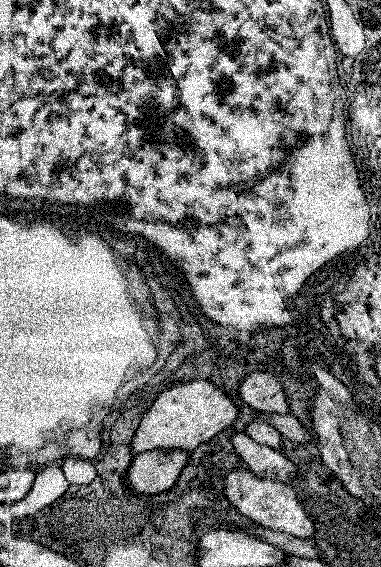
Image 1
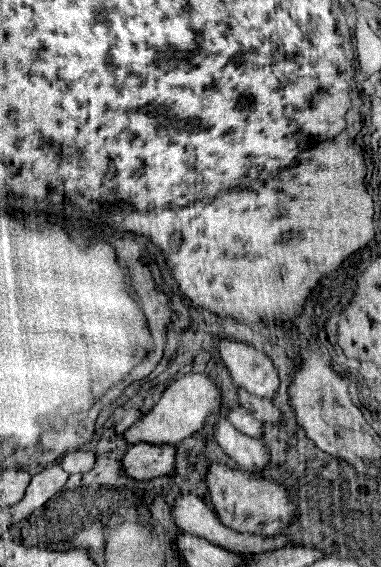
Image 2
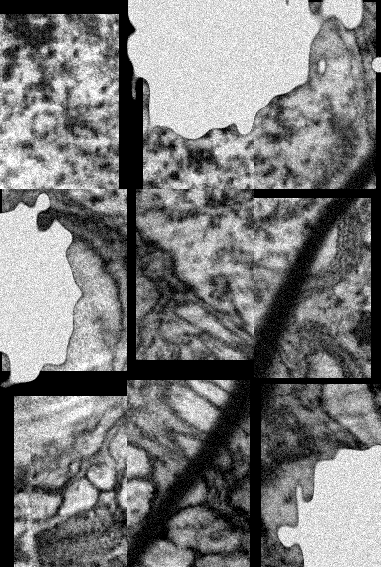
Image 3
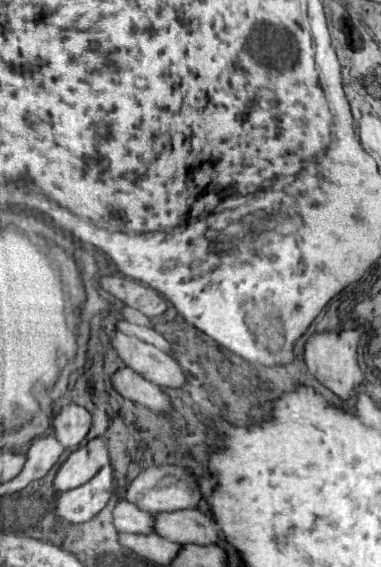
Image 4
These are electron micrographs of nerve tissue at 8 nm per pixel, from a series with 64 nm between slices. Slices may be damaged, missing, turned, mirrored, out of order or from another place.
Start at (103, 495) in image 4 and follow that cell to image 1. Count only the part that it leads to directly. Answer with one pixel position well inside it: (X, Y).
(151, 472)

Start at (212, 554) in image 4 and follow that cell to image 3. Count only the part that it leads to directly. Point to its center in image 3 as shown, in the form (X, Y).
(222, 566)

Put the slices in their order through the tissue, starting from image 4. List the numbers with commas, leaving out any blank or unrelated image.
4, 3, 2, 1

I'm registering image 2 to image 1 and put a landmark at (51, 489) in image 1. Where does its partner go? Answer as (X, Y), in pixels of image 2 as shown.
(47, 488)

